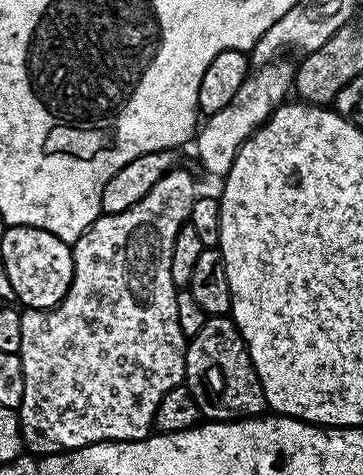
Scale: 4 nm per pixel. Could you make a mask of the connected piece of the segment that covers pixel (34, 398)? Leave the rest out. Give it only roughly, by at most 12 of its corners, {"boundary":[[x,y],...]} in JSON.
{"boundary":[[165,173],[21,314],[32,455],[152,434],[187,374]]}

